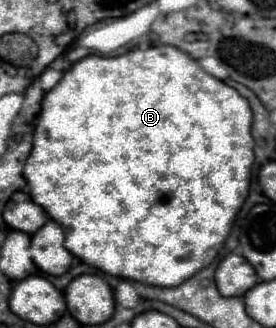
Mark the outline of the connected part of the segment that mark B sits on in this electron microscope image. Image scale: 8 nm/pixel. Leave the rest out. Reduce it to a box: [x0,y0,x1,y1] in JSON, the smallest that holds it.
[24,46,254,286]

